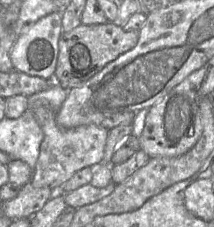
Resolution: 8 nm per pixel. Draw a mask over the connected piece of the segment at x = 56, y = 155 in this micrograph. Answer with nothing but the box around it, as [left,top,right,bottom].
[31,104,109,191]

